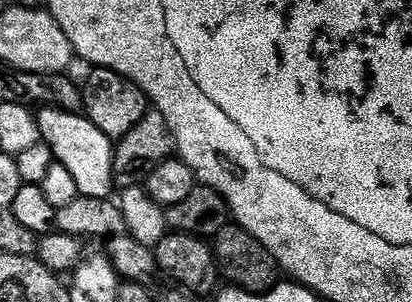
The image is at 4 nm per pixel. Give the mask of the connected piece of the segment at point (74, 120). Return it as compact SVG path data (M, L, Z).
M44 107L36 113L36 122L38 123L38 131L43 144L50 147L52 154L56 156L56 164L66 167L70 171L70 176L77 184L77 191L81 197L112 197L114 193L112 160L114 152L114 142L102 135L102 131L98 131L98 127L94 127L94 123L90 123L90 119L80 113L68 113L64 109L55 107Z

